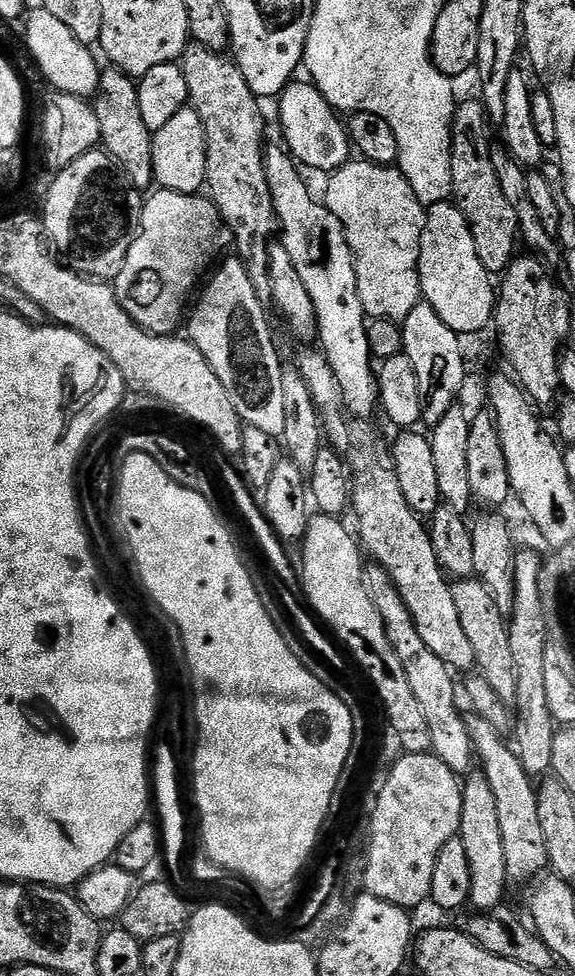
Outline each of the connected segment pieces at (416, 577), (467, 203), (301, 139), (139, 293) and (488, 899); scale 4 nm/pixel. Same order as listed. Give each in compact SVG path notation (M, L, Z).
M323 351L304 352L298 361L298 367L302 378L308 384L312 391L312 398L316 407L326 417L326 436L330 441L331 447L340 454L346 453L346 464L351 472L350 480L350 508L356 511L356 520L360 523L360 532L358 528L358 540L362 545L363 551L375 563L381 564L390 574L398 594L402 594L402 602L406 602L406 610L410 610L410 618L414 618L414 626L418 626L418 634L426 646L442 662L446 662L448 667L453 670L459 668L472 668L475 665L474 649L470 646L470 641L466 639L466 634L462 630L462 621L458 619L458 610L454 607L454 594L452 593L452 584L449 577L441 568L438 558L434 554L432 539L428 537L428 530L425 521L417 516L410 506L406 506L406 498L402 495L402 490L398 487L398 474L394 470L392 453L387 443L383 444L372 432L363 432L360 428L355 428L353 421L349 419L343 411L340 390L336 387L336 375L330 370L328 359L324 357Z
M461 99L456 105L456 113L452 116L452 200L457 208L462 210L470 230L474 234L474 247L478 249L478 258L482 258L482 266L486 266L489 274L503 274L511 266L517 255L518 214L514 214L514 206L510 206L506 194L502 194L502 186L498 182L498 174L494 174L492 161L493 141L488 141L490 121L485 113L484 105L479 99Z
M293 82L280 93L280 128L284 131L283 143L292 159L305 169L331 174L337 172L350 159L350 141L345 121L336 109L330 107L326 98L311 82Z
M163 190L152 194L144 201L140 233L130 246L130 254L114 281L114 287L117 293L123 294L122 303L133 314L139 313L139 308L160 308L160 320L150 324L151 331L172 334L179 324L181 327L190 297L209 271L208 263L212 259L215 261L227 244L229 247L230 233L220 218L220 211L207 195L187 196Z
M482 774L469 775L463 781L462 791L462 822L458 835L470 862L470 904L476 910L499 908L505 903L504 891L510 888L510 881L506 874L506 850L502 847L502 829L498 826L494 794L490 782L486 782Z

